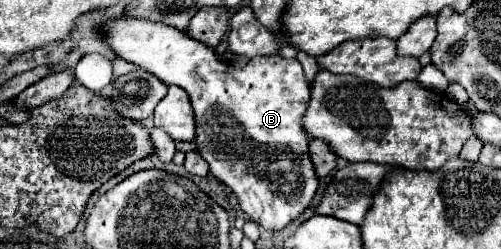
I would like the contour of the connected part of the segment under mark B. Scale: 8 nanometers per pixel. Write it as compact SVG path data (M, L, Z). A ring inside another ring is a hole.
M118 19L114 23L106 23L102 31L110 47L122 59L150 71L164 85L178 85L188 93L196 117L194 143L198 145L200 155L208 161L210 173L234 191L240 209L248 215L250 221L258 223L266 231L282 231L308 209L320 181L308 151L310 137L302 127L302 119L310 101L310 87L298 59L264 55L250 59L244 69L236 69L220 59L214 53L214 47L198 43L186 33L174 27L166 27L162 23L146 23L142 19Z

